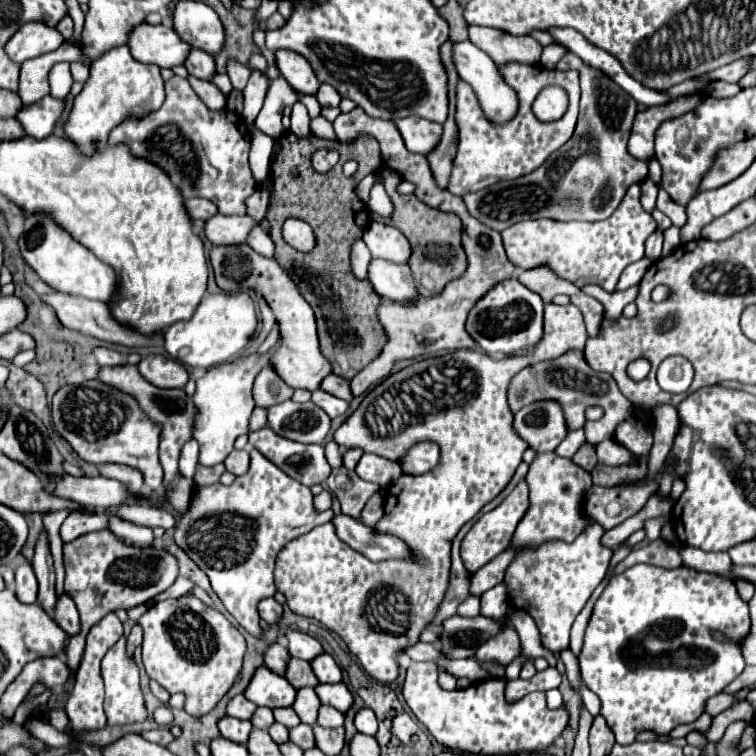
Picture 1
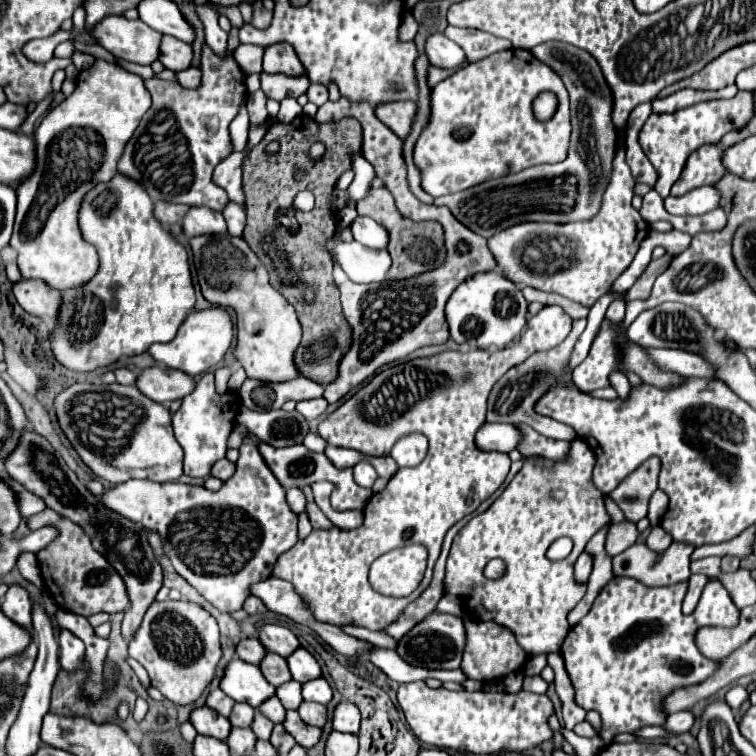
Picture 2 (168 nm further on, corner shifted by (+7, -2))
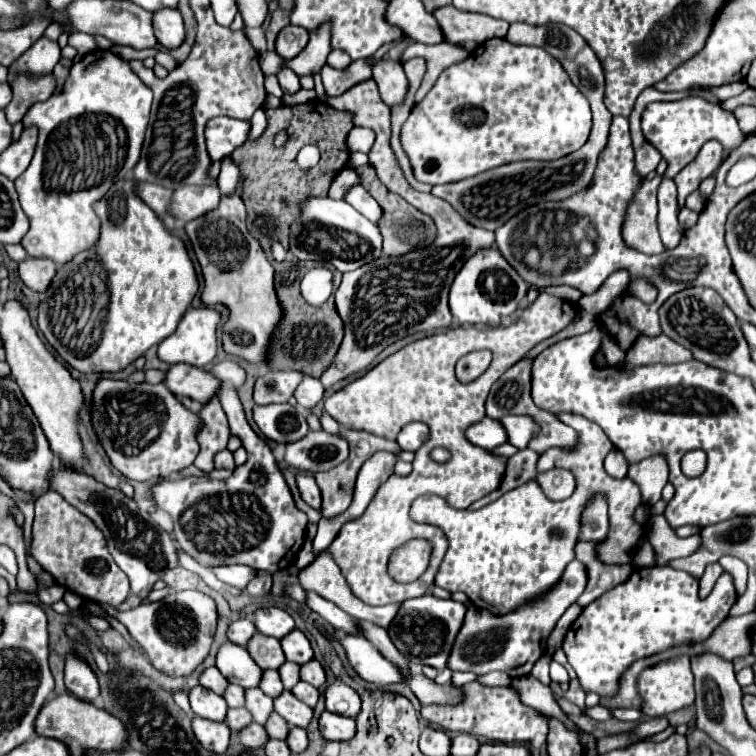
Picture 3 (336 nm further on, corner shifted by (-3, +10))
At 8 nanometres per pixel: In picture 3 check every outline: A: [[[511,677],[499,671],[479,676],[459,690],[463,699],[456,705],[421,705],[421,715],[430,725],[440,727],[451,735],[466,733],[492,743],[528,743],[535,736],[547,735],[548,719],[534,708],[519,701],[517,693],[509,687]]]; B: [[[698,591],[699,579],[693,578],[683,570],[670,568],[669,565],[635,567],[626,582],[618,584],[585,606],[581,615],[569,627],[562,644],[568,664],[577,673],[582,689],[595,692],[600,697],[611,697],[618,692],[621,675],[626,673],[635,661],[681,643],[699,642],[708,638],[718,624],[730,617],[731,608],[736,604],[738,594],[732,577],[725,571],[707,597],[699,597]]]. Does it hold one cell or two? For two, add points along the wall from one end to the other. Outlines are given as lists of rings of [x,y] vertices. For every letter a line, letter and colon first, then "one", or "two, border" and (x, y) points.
A: two, border (475, 681), (488, 686), (508, 686)
B: one

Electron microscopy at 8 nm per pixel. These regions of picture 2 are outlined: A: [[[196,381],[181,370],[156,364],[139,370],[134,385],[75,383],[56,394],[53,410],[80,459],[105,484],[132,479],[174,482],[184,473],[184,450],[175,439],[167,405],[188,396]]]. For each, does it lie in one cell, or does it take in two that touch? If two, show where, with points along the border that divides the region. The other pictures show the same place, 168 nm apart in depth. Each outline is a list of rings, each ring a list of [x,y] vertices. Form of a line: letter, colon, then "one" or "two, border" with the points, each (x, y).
A: two, border (134, 384), (151, 399), (167, 404)

